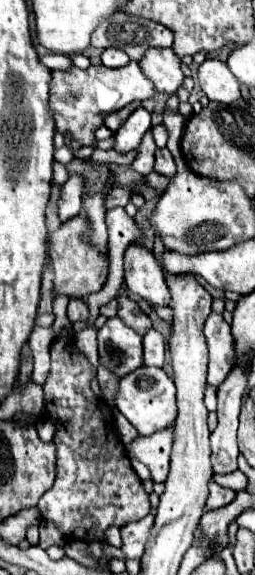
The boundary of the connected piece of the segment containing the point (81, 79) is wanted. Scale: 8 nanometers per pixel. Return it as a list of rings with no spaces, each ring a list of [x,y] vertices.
[[[129,62],[123,68],[107,68],[107,66],[89,66],[87,70],[71,68],[67,72],[53,72],[51,82],[51,106],[53,118],[59,132],[71,132],[75,140],[83,146],[89,146],[93,140],[93,132],[103,124],[103,118],[109,112],[121,110],[123,106],[139,100],[149,100],[155,96],[153,82],[143,74],[137,62]]]

